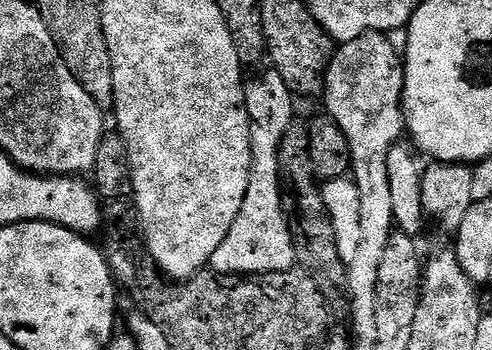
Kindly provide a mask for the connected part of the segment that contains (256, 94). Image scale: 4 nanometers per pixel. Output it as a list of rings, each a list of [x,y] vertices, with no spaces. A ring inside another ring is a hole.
[[[268,70],[260,74],[256,80],[248,79],[245,84],[245,106],[251,119],[251,177],[249,190],[245,190],[245,202],[241,202],[241,214],[237,214],[237,222],[229,226],[229,234],[221,246],[213,254],[210,267],[217,272],[224,272],[230,276],[264,276],[270,272],[287,272],[296,267],[295,243],[291,233],[289,212],[283,209],[283,196],[285,200],[285,184],[279,174],[279,151],[281,140],[289,130],[289,126],[296,123],[295,116],[296,97],[291,88],[281,78],[281,74]]]

